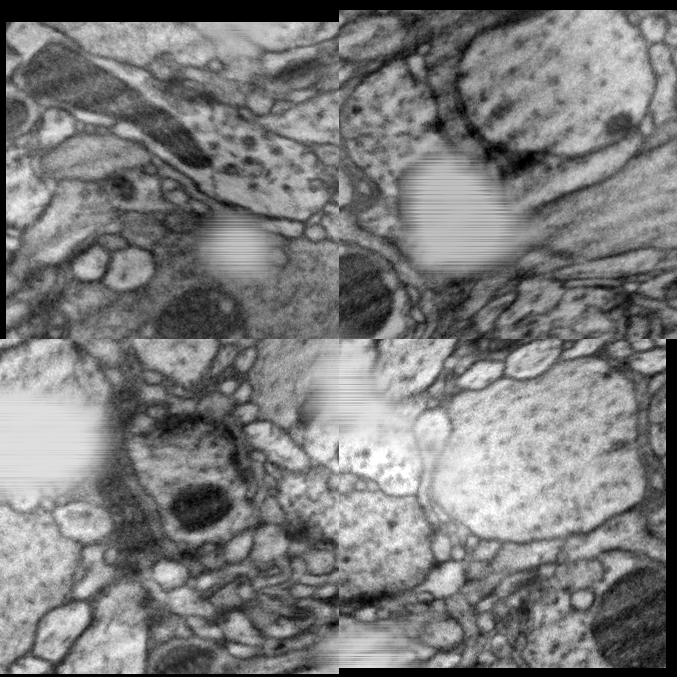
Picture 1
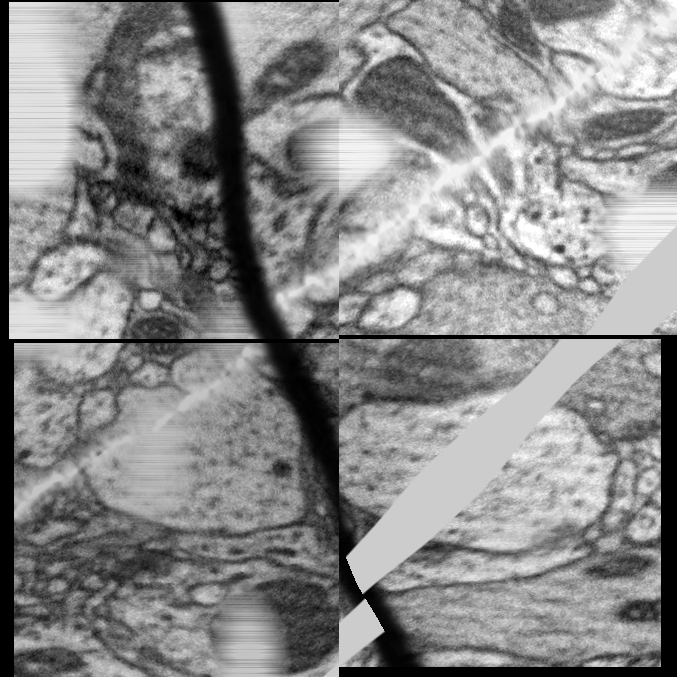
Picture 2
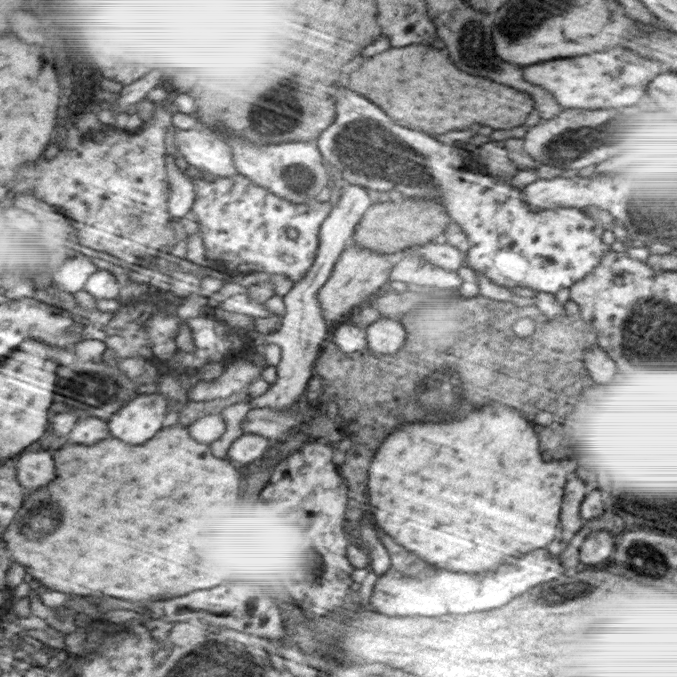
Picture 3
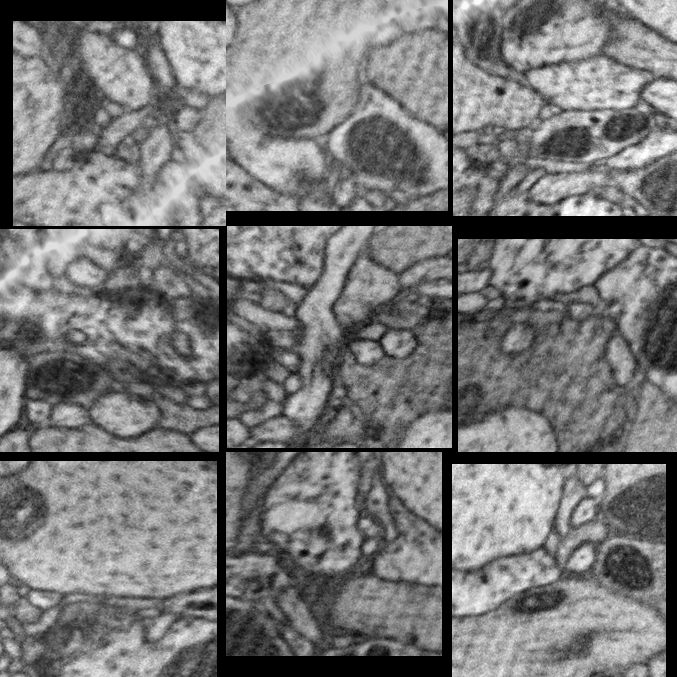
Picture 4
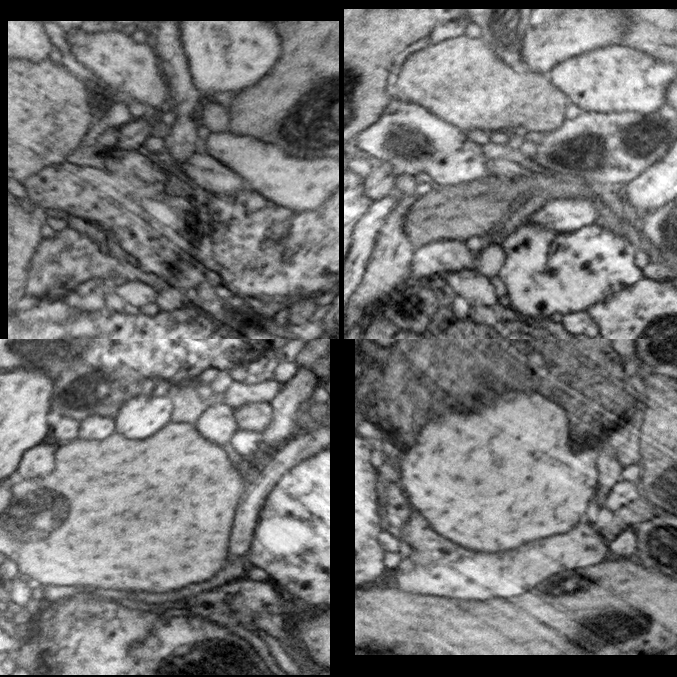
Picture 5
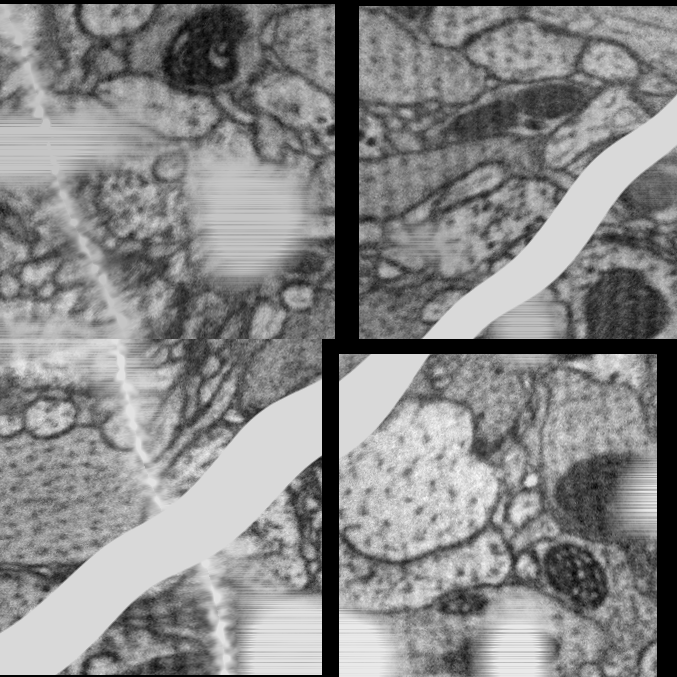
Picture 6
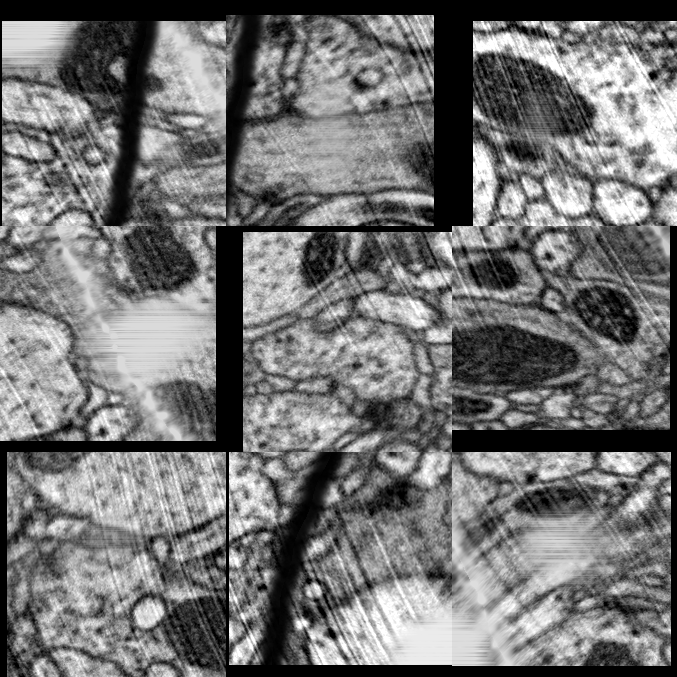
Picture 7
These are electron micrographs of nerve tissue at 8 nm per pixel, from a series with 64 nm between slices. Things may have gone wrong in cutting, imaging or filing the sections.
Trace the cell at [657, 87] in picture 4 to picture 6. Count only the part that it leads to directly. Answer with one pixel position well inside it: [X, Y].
[611, 63]

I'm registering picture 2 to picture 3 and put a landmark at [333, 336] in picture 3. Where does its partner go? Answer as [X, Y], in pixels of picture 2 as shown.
[328, 314]

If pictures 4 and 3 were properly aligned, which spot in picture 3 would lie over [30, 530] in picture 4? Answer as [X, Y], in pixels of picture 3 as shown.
[49, 535]

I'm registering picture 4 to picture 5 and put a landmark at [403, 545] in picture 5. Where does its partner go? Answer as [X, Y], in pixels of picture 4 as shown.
[378, 528]

